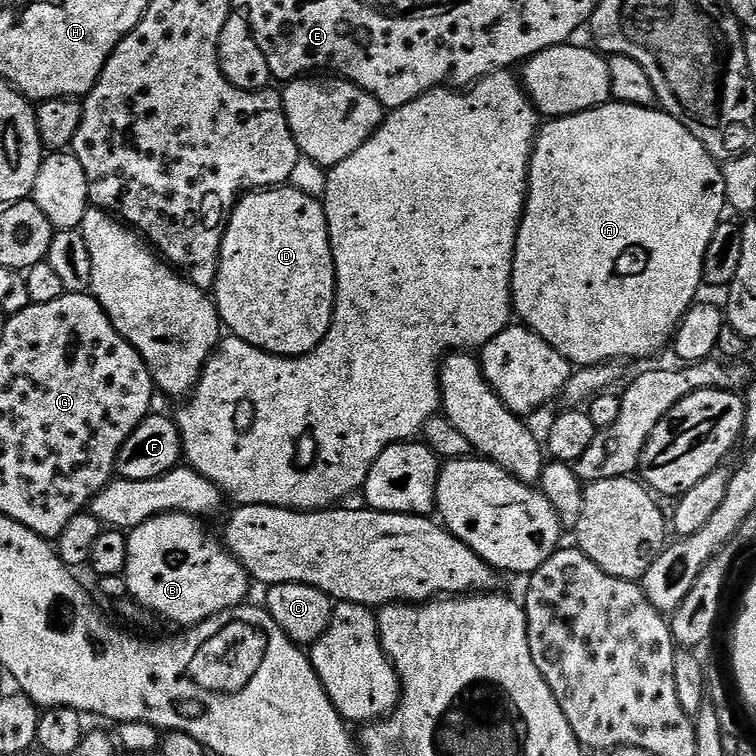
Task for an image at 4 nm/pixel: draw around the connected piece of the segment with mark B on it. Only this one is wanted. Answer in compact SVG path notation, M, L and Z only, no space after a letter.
M164 512L160 516L150 518L146 522L142 522L137 528L131 529L127 533L128 537L128 557L126 558L126 566L124 567L124 577L128 583L128 595L136 603L148 609L149 612L157 617L165 616L168 620L173 620L174 623L180 624L176 626L191 626L193 624L201 624L204 620L209 620L211 616L216 616L220 612L226 611L228 608L238 608L245 603L244 600L248 596L248 584L250 585L250 577L248 571L240 565L240 561L224 547L219 539L216 540L210 533L204 529L205 521L198 516L190 514L182 514L181 512Z

